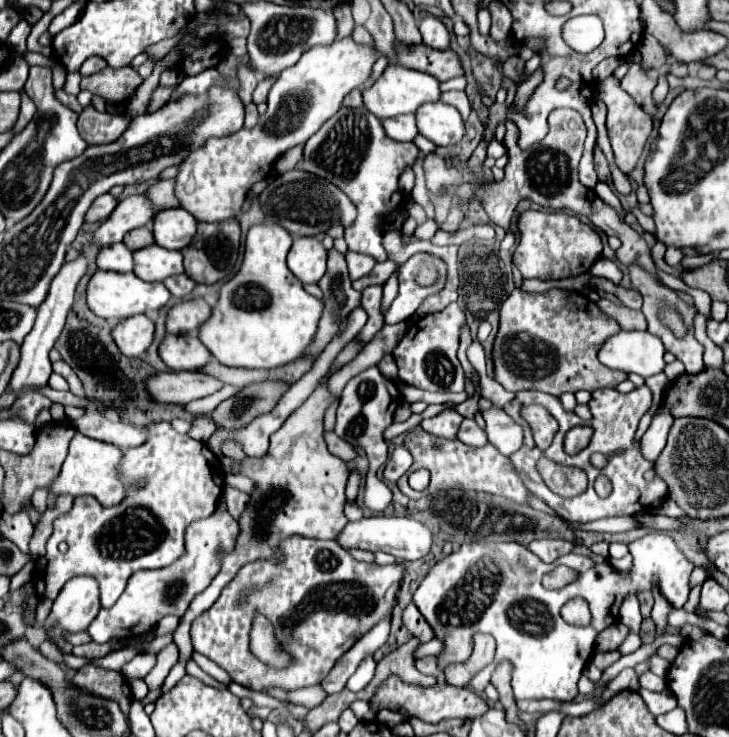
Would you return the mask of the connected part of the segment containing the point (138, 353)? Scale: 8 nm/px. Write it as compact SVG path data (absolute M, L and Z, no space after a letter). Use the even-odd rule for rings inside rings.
M134 315L112 329L112 339L126 357L142 357L154 339L154 323L146 315Z

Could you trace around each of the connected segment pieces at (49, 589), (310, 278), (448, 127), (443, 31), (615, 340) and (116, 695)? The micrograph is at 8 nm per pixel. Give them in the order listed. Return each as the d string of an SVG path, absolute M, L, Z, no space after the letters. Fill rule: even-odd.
M152 423L152 425L148 427L148 439L146 439L146 443L142 443L140 447L132 447L132 449L126 449L126 451L124 451L124 455L122 455L122 467L118 467L118 475L122 475L122 483L126 483L126 487L130 487L130 491L126 491L126 499L122 499L122 503L118 503L118 505L114 505L114 507L104 507L104 505L100 505L98 499L94 499L92 495L82 495L82 497L76 497L76 499L74 499L74 505L72 505L72 509L70 509L66 515L60 515L60 519L54 521L54 531L52 531L52 537L48 539L46 555L44 555L46 567L44 567L44 573L36 575L36 581L34 581L34 583L38 583L38 591L36 591L38 597L42 597L42 599L52 599L52 601L54 601L54 599L58 597L58 593L62 591L62 587L64 587L66 581L70 581L72 577L78 577L78 575L90 575L90 577L94 577L94 579L98 581L102 607L112 607L112 605L118 601L118 597L122 595L122 591L124 591L124 587L126 587L126 581L130 579L132 573L136 573L136 571L140 571L140 569L160 569L160 567L168 567L168 565L172 565L172 563L184 553L184 531L186 531L186 527L188 527L192 521L210 517L210 515L214 513L216 501L218 501L218 497L220 497L220 493L222 493L222 487L224 487L224 473L222 473L222 467L220 467L220 459L218 459L204 443L194 441L194 439L190 439L188 435L176 433L176 431L170 427L170 423ZM138 481L142 481L144 485L142 485L142 487L136 487ZM62 541L68 543L68 551L66 551L66 553L60 553L60 551L58 551L58 545L60 545Z
M298 237L288 251L288 269L302 283L318 283L326 273L328 251L316 237Z
M442 101L424 103L416 111L418 133L430 139L438 147L452 147L464 135L464 123L460 113Z
M424 17L420 21L420 33L422 33L422 41L424 45L432 47L432 49L438 49L438 51L444 51L450 47L450 35L448 35L448 29L444 27L444 23L438 19L438 17Z
M620 329L604 341L598 351L600 363L624 373L638 373L642 377L656 375L664 369L664 345L648 331Z
M88 665L88 667L82 667L76 673L72 683L86 689L88 693L118 701L120 709L124 713L128 713L132 691L130 691L130 685L128 685L126 677L120 671L110 671L110 669Z

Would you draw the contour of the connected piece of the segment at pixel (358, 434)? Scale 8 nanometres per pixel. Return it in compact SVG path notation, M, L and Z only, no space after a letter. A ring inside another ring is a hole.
M368 367L366 371L358 373L356 377L352 377L348 381L348 385L342 391L342 399L338 405L338 413L336 413L336 429L334 433L338 437L342 437L344 441L348 441L354 447L360 447L366 451L368 459L370 459L370 471L378 471L378 467L382 467L388 459L388 445L382 439L382 431L392 425L392 415L400 405L400 391L396 389L396 385L386 379L378 367Z

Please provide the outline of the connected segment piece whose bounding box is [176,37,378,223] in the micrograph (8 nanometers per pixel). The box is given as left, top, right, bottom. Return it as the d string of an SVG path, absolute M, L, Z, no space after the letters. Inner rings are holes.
M352 37L336 39L332 45L326 47L312 47L302 55L302 59L282 71L274 87L268 95L268 111L260 117L260 125L254 129L240 129L234 135L222 137L222 139L208 139L208 143L188 155L188 159L182 161L180 173L176 177L176 195L182 203L182 207L196 217L196 221L224 221L230 217L236 217L242 209L246 191L252 183L260 181L270 173L276 157L284 155L294 145L304 145L310 135L314 135L342 105L342 99L352 89L360 87L372 73L372 67L378 59L378 49L374 45L360 45Z

